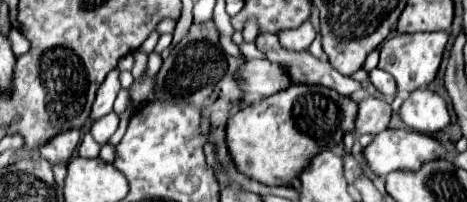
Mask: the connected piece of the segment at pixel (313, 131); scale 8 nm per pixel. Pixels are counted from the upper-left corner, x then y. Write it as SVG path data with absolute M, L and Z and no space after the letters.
M290 84L274 96L240 108L226 122L228 154L244 176L266 186L288 186L300 170L326 146L342 140L346 130L354 130L356 102L324 86Z

